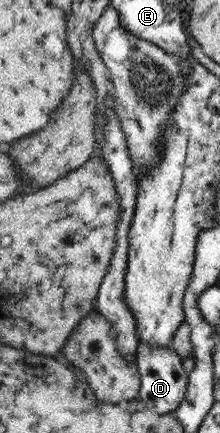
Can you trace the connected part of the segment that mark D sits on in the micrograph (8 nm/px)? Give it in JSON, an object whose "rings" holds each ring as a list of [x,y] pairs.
{"rings":[[[137,340],[135,362],[140,376],[140,386],[136,398],[150,408],[150,412],[162,416],[166,412],[173,412],[184,398],[187,374],[182,368],[182,360],[175,352],[171,342],[166,346],[154,346],[148,342]]]}

